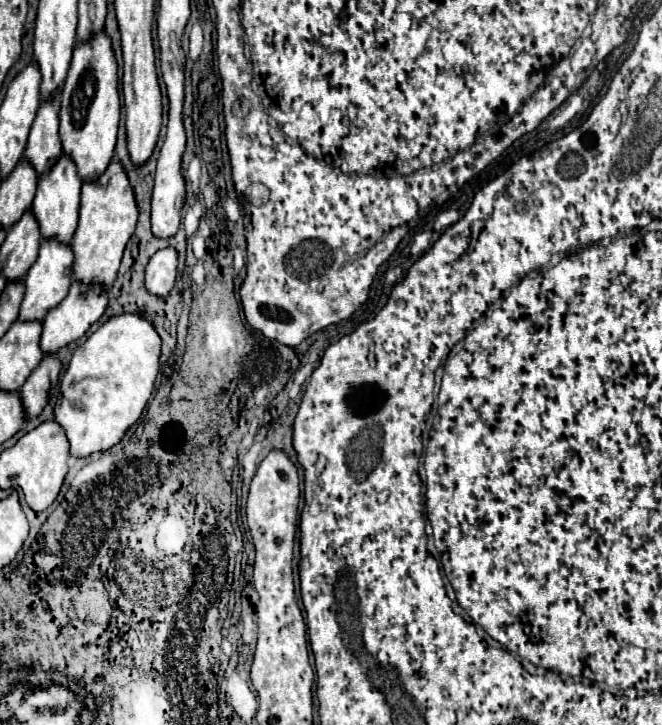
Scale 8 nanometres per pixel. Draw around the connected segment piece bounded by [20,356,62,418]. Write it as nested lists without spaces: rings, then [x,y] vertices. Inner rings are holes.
[[[44,356],[38,368],[28,376],[24,386],[20,388],[20,398],[26,418],[36,418],[44,410],[44,406],[48,404],[50,388],[58,384],[60,368],[62,362],[56,356]]]

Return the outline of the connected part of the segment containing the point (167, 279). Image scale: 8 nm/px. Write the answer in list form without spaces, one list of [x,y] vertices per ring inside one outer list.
[[[174,248],[158,250],[150,258],[146,266],[146,288],[152,296],[166,298],[172,292],[176,280],[176,260],[178,254]]]

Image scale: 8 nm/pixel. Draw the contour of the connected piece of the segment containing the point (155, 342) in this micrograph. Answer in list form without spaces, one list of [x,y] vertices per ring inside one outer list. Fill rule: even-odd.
[[[122,314],[104,322],[84,344],[80,344],[68,364],[68,370],[60,382],[60,398],[54,406],[54,422],[66,430],[70,454],[86,458],[94,452],[110,450],[122,440],[126,430],[140,418],[158,374],[160,336],[154,326],[138,314]]]

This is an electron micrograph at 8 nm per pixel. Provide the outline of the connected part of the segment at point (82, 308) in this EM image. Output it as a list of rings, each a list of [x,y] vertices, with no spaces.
[[[74,282],[70,286],[68,296],[56,308],[52,308],[42,322],[42,336],[40,336],[42,352],[44,354],[56,354],[60,348],[64,348],[70,342],[76,342],[78,338],[82,338],[86,334],[86,330],[94,322],[100,320],[106,306],[108,306],[108,294],[106,292],[102,292],[98,286],[88,286],[88,284]]]

